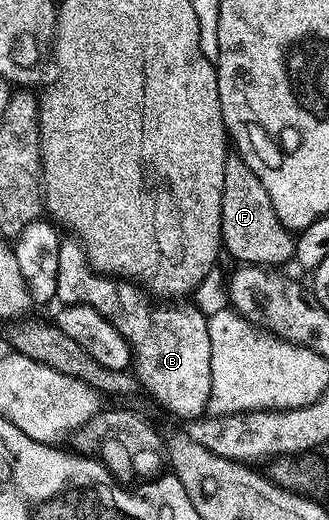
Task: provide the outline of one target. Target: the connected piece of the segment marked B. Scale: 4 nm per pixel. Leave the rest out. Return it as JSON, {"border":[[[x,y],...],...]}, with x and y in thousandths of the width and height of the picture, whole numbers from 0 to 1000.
{"border":[[[182,462],[173,490],[173,560],[167,579],[182,588],[267,587],[283,590],[398,663],[404,715],[419,738],[447,746],[447,756],[483,779],[498,779],[532,802],[605,806],[629,794],[629,767],[641,750],[641,677],[635,675],[632,604],[614,602],[593,587],[538,587],[550,583],[483,583],[459,587],[462,573],[432,548],[395,538],[298,525],[264,502],[264,485],[237,462]]]}

